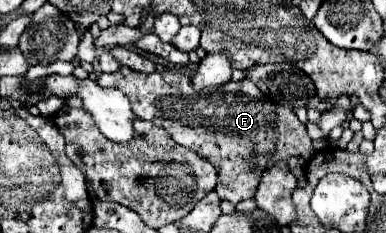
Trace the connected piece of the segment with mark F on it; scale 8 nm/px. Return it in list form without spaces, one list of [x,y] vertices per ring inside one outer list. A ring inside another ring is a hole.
[[[120,67],[114,73],[100,73],[98,85],[120,89],[130,99],[136,117],[166,129],[178,145],[206,157],[218,171],[216,193],[234,205],[254,197],[262,173],[276,161],[314,155],[312,139],[296,113],[264,97],[248,79],[230,81],[218,89],[194,89],[190,75],[174,69],[148,75]]]

